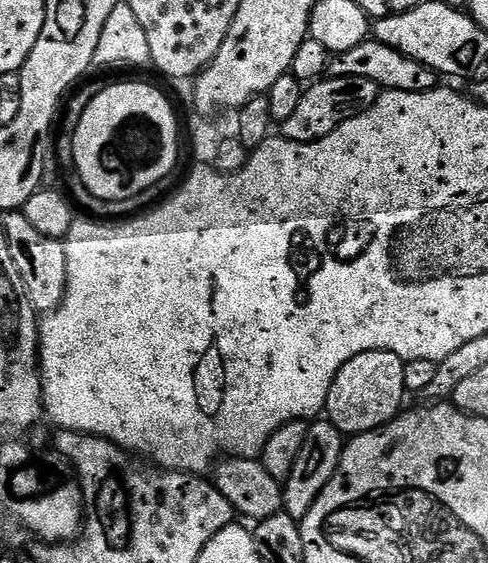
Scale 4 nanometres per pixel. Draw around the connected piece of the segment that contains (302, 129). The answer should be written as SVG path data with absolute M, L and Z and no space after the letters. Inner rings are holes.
M367 77L322 78L302 90L295 113L291 113L291 117L287 117L287 121L280 124L280 134L291 141L314 143L317 139L327 137L327 133L339 129L343 121L351 121L351 117L371 109L371 105L375 105L375 101L381 96L382 90L375 81L367 81Z

